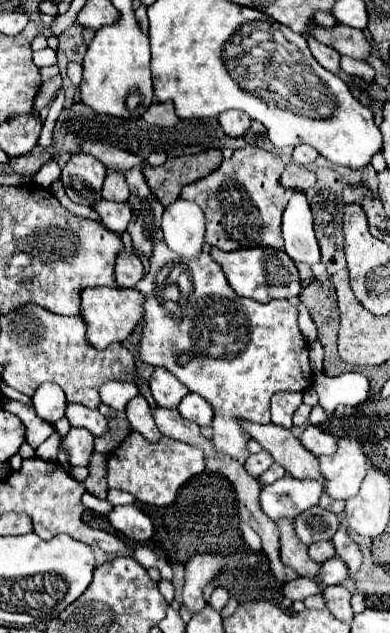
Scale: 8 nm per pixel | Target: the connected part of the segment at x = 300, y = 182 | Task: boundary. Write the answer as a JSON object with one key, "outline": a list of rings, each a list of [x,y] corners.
{"outline":[[[296,163],[286,165],[286,169],[284,169],[284,173],[282,173],[282,179],[280,179],[280,185],[282,185],[282,187],[294,189],[294,191],[306,191],[306,189],[310,189],[314,183],[316,183],[316,175],[314,175],[310,169],[300,167],[300,165],[296,165]]]}

